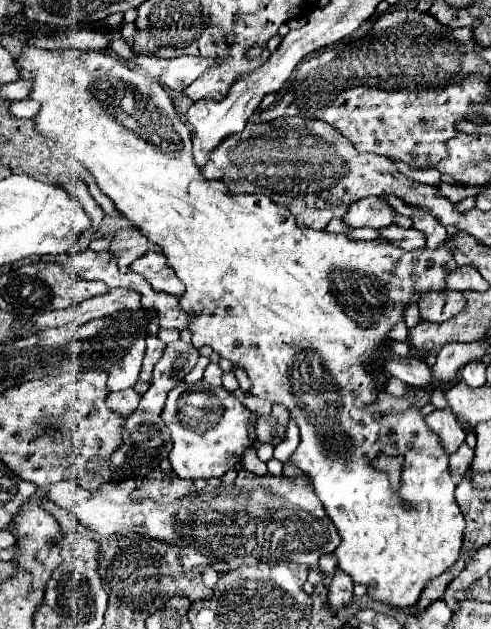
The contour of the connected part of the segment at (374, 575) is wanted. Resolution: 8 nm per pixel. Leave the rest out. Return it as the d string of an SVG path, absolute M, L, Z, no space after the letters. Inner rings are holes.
M16 25L16 33L22 33L26 37L26 39L22 39L22 51L16 57L16 65L18 65L18 69L32 73L32 79L30 79L32 91L30 91L28 99L40 103L40 111L34 117L36 131L40 135L60 143L62 147L66 147L66 151L94 175L98 187L114 201L116 209L132 225L136 225L152 243L158 243L164 249L168 265L176 271L178 279L186 285L186 291L180 297L180 309L196 315L194 321L188 323L188 331L192 333L192 345L196 349L210 345L220 357L224 357L236 365L242 365L242 369L248 373L248 377L252 381L252 389L250 389L252 395L268 399L270 403L284 405L292 413L290 417L296 421L296 425L300 429L300 445L288 457L288 463L298 467L308 477L308 481L314 487L314 493L318 495L318 499L322 501L330 521L338 529L338 535L342 539L338 549L334 551L334 555L338 559L338 567L344 573L348 573L354 583L366 585L368 595L372 599L382 601L390 607L402 607L402 609L412 607L418 601L426 583L436 579L438 575L442 575L444 571L448 571L456 563L456 559L460 555L460 547L462 547L462 537L464 537L462 535L464 517L462 517L462 513L456 505L456 499L454 499L456 481L452 479L452 475L448 471L448 453L444 453L444 447L440 447L440 441L436 439L436 435L432 435L430 427L424 421L420 407L408 407L406 411L388 413L388 415L372 415L372 411L368 411L368 403L376 403L376 395L384 389L372 373L374 373L374 365L378 363L378 359L376 359L378 351L380 351L380 347L384 347L388 343L388 333L404 317L404 309L412 301L418 303L424 295L428 295L432 291L448 293L446 277L448 277L448 273L458 269L454 255L452 255L450 241L440 243L436 249L422 247L416 251L404 251L404 249L396 247L394 243L388 243L386 239L352 241L346 235L336 235L336 233L328 233L328 231L322 233L316 229L298 227L296 221L292 219L292 213L286 207L276 205L266 195L230 195L222 181L206 181L202 177L200 169L196 167L196 163L192 159L190 133L188 133L186 125L180 121L170 95L166 93L164 87L160 87L160 83L156 83L156 79L148 79L148 75L144 75L144 69L140 69L140 67L128 69L124 65L124 61L110 57L110 55L100 55L100 51L78 51L78 49L48 51L48 49L32 47L32 45L28 45L28 39L38 33L28 25ZM380 453L390 455L390 457L396 457L396 455L404 457L402 483L400 483L398 491L392 491L386 473L376 471L372 467L372 461Z

